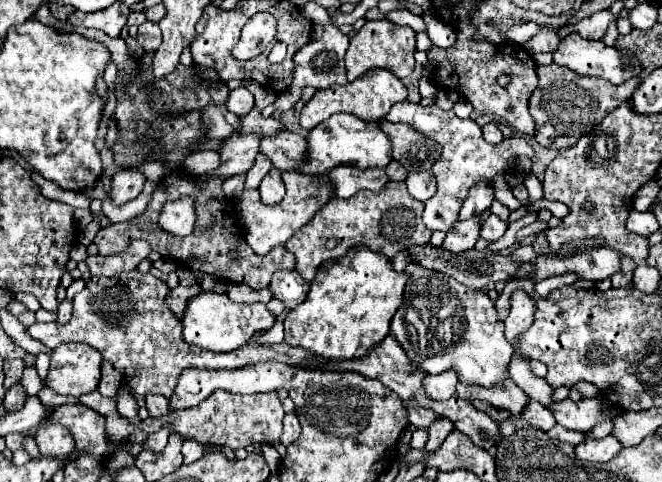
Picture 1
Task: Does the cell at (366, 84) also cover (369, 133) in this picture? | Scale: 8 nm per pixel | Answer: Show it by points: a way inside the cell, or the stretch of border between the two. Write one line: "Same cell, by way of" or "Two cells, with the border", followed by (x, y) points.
Two cells, with the border (329, 119), (331, 115), (336, 115), (337, 113), (350, 113), (352, 116), (357, 116), (360, 120), (368, 121), (369, 123), (378, 122)

